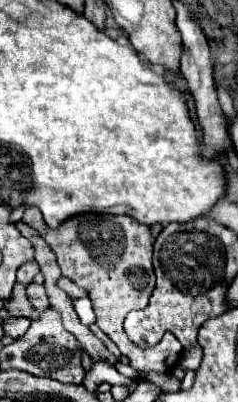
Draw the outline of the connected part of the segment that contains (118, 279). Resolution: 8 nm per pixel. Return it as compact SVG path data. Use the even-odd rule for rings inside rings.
M34 205L26 207L24 223L34 227L44 241L56 253L62 275L72 279L78 287L88 291L94 313L98 317L98 327L118 345L122 355L130 359L130 365L138 371L162 371L170 373L180 359L182 345L172 333L164 333L154 349L140 349L128 341L124 333L124 319L132 309L144 309L154 291L154 269L152 269L152 245L154 237L150 235L150 227L140 225L136 219L126 215L96 215L82 213L66 219L58 229L50 229L40 209Z

